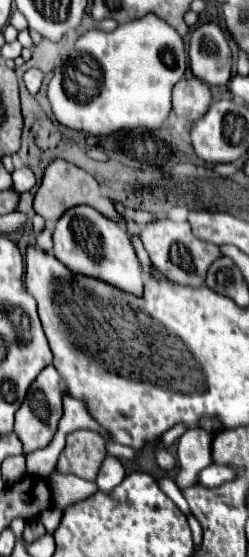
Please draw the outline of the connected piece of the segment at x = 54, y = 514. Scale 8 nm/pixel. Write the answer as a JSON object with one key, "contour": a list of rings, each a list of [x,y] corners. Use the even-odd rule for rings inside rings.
{"contour":[[[51,507],[51,509],[47,509],[47,513],[39,515],[39,519],[41,519],[41,523],[45,525],[47,533],[53,533],[53,531],[59,527],[61,517],[63,517],[63,511],[61,511],[61,509],[55,509],[55,507]]]}

